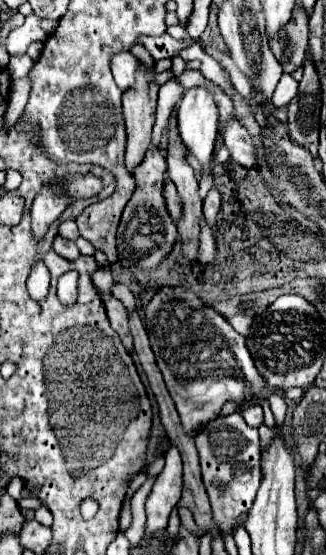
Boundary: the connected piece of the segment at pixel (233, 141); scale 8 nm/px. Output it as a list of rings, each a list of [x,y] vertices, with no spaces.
[[[238,120],[228,122],[228,128],[224,132],[224,146],[228,146],[232,160],[236,164],[240,164],[244,168],[256,168],[258,166],[256,146],[252,142],[252,136]]]

